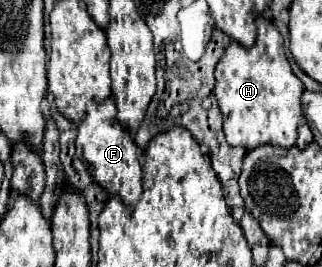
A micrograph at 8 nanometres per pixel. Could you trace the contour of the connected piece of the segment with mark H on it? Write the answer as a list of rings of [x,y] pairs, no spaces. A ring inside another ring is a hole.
[[[264,17],[262,27],[254,47],[246,49],[240,43],[232,41],[220,63],[216,65],[216,99],[224,117],[226,141],[234,147],[246,147],[248,151],[270,143],[278,147],[292,147],[296,143],[296,129],[304,123],[302,111],[302,81],[294,75],[286,55],[282,37],[276,25]]]

